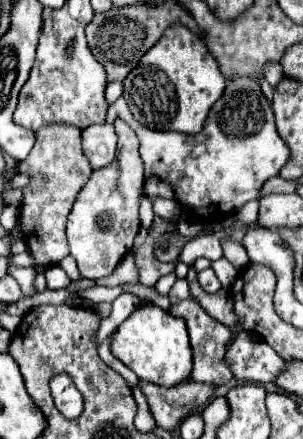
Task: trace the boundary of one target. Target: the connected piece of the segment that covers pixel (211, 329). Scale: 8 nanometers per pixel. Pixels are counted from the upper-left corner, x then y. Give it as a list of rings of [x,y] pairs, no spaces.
[[[187,298],[179,304],[173,304],[169,308],[169,314],[175,316],[175,318],[183,318],[185,324],[187,324],[187,332],[189,332],[189,338],[191,338],[191,348],[193,348],[193,372],[191,372],[191,380],[197,380],[197,382],[211,382],[215,386],[223,386],[223,384],[229,384],[233,380],[233,372],[229,368],[229,364],[225,362],[225,352],[227,352],[227,344],[231,342],[233,338],[233,332],[217,322],[215,318],[211,318],[203,306],[197,302],[197,298]]]

